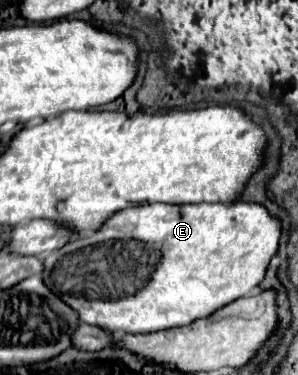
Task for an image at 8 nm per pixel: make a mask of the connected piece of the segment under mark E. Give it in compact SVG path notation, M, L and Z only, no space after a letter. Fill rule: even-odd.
M200 202L200 204L148 204L148 206L140 206L140 208L126 208L124 212L118 212L116 216L112 216L112 220L108 220L106 230L98 230L88 238L78 238L74 240L74 244L68 244L66 248L60 248L52 254L48 254L44 258L44 282L52 288L52 292L56 292L60 298L66 300L66 304L72 304L72 308L76 308L76 312L80 314L80 320L86 324L94 324L100 326L104 330L110 330L114 334L140 334L140 332L158 332L158 330L166 330L166 328L176 328L176 326L188 326L198 318L206 318L212 312L216 312L216 308L222 308L224 304L230 304L232 300L238 300L240 296L248 296L252 294L260 282L266 276L268 270L268 262L276 256L278 252L278 244L282 238L282 222L272 216L268 212L266 206L256 204L256 202L232 202L232 204L208 204L208 202Z

